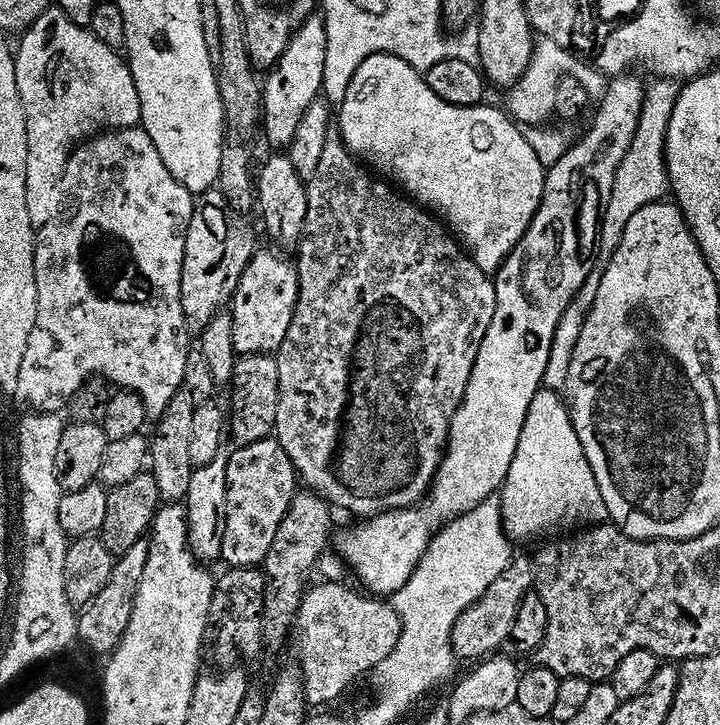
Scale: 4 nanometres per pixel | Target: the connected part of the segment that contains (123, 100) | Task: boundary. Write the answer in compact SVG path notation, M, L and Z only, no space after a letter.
M59 6L46 9L19 40L20 48L18 44L14 52L18 94L28 104L27 115L32 119L32 164L26 166L26 204L33 225L41 226L54 215L53 188L72 153L97 134L137 127L141 123L142 102L127 59L117 49L103 44L89 29L70 22Z

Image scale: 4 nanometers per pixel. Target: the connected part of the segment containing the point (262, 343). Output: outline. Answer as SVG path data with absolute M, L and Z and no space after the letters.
M257 251L238 282L238 290L230 305L234 326L234 350L237 357L266 356L279 353L286 334L290 334L290 322L294 322L294 310L300 293L300 274L295 263L283 260L279 251Z

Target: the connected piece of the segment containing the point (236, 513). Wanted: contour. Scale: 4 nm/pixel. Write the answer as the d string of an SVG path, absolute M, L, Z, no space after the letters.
M275 438L246 444L235 450L236 453L229 455L226 534L222 538L220 560L226 562L229 569L259 569L266 554L270 554L278 526L282 526L292 499L296 497L298 477L286 450L282 450L280 441Z

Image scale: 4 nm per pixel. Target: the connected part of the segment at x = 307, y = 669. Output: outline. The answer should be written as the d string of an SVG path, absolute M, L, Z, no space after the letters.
M320 582L317 588L309 587L296 614L296 656L300 659L299 671L302 673L304 698L312 706L328 704L331 700L338 699L359 676L364 676L367 672L369 675L392 653L400 637L400 621L396 619L395 611L391 607L371 595L359 596L346 585L344 582Z

